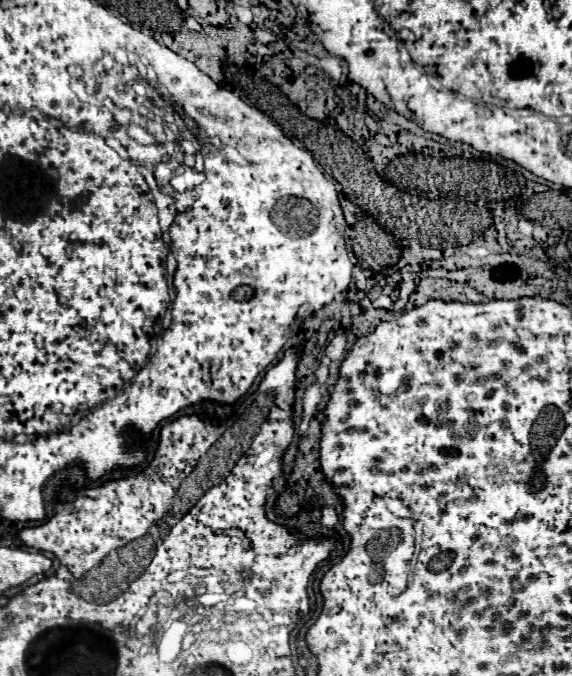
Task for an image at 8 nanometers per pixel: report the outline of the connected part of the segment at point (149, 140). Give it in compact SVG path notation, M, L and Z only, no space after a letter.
M134 124L127 125L127 131L129 136L139 143L143 143L145 145L156 143L152 135L147 131L144 131L142 128L134 127Z

